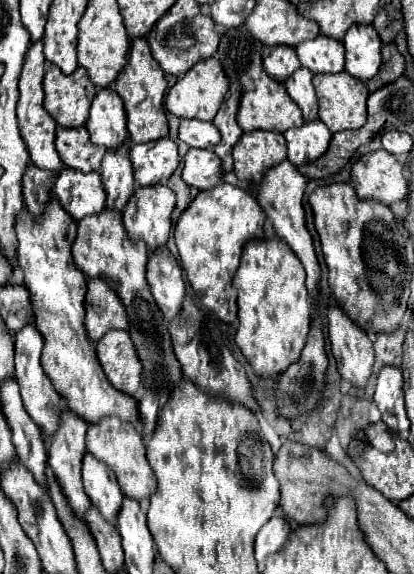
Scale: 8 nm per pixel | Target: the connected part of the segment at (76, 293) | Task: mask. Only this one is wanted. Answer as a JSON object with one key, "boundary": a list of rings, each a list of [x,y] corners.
{"boundary":[[[52,199],[50,207],[46,207],[46,213],[38,221],[34,221],[34,217],[30,217],[30,213],[24,209],[16,221],[16,235],[18,263],[24,271],[24,285],[34,305],[34,323],[44,339],[42,369],[64,399],[68,411],[80,415],[88,423],[98,423],[106,415],[116,415],[120,421],[132,423],[138,431],[142,431],[142,423],[138,419],[138,401],[126,393],[120,393],[108,383],[96,357],[96,347],[86,335],[86,277],[76,269],[70,253],[76,237],[76,221],[58,205],[56,199]]]}

